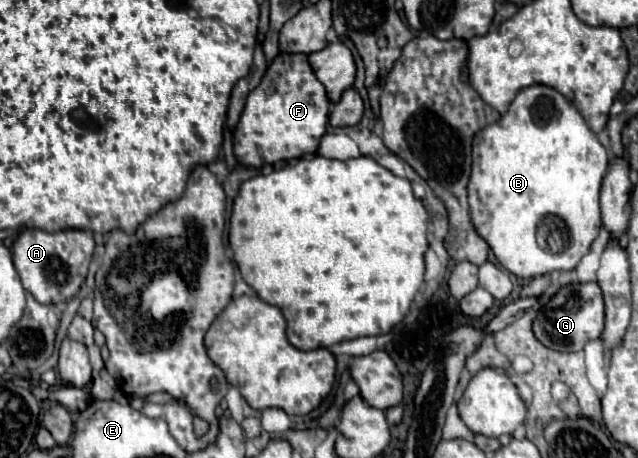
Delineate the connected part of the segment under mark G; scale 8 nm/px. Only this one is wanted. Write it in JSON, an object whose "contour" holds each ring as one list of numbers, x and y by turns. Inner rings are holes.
{"contour":[[596,282,562,286,540,310,532,324,534,336,548,348,558,352,578,352,586,342,596,340,604,330,604,300]]}

